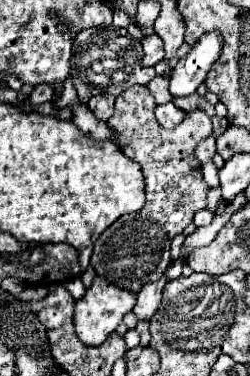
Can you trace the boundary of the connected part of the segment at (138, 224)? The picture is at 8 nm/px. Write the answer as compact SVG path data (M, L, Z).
M132 85L116 97L110 127L118 131L120 145L126 157L134 159L146 177L146 205L138 213L120 217L94 243L90 265L96 275L108 283L138 293L142 285L158 281L170 259L170 241L192 223L198 209L206 207L208 187L202 181L200 163L194 157L194 147L212 133L210 117L202 109L186 113L184 121L174 129L164 129L154 117L154 97L144 85Z

